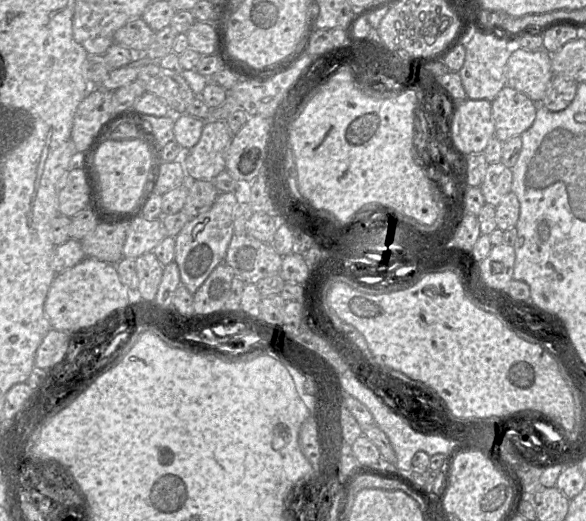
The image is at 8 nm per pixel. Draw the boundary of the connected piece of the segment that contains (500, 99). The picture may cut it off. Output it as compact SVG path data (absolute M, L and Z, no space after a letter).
M505 86L491 102L495 137L506 142L529 129L537 114L538 104L525 94Z

